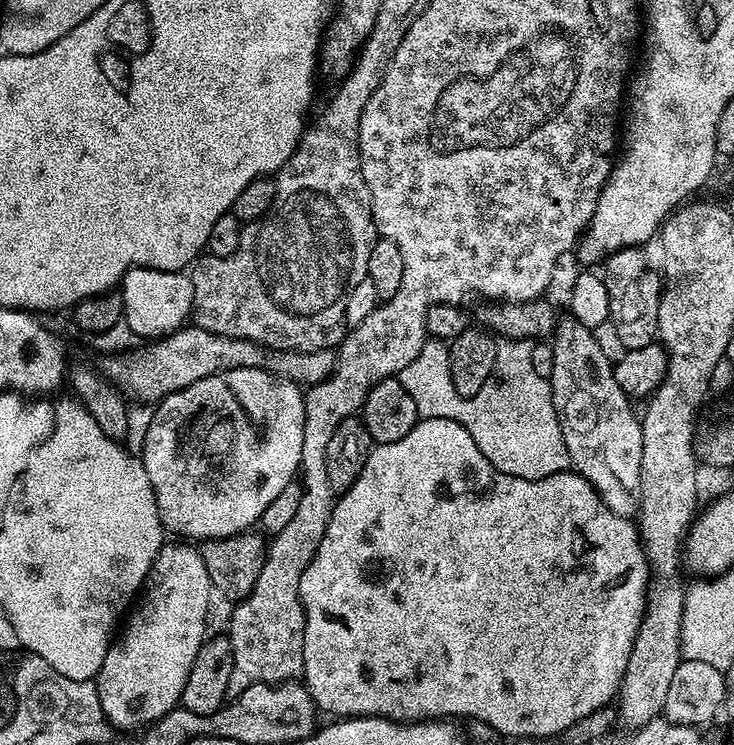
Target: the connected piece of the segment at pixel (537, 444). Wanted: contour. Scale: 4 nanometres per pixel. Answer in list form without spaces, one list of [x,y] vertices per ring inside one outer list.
[[[501,339],[496,346],[492,377],[472,396],[454,399],[448,344],[443,340],[425,340],[418,358],[398,378],[406,386],[406,394],[414,398],[421,418],[450,418],[458,422],[502,474],[527,480],[550,478],[550,474],[569,471],[570,465],[560,419],[554,410],[552,386],[548,377],[534,370],[533,347],[531,340]]]

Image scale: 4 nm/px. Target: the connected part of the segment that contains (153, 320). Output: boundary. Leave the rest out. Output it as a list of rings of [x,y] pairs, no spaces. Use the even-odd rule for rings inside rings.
[[[132,268],[124,275],[120,296],[124,300],[123,323],[130,326],[133,337],[145,336],[145,341],[155,342],[163,337],[171,336],[173,332],[185,327],[189,323],[194,302],[194,286],[191,275],[187,271],[167,272],[166,270],[154,270],[153,268]]]

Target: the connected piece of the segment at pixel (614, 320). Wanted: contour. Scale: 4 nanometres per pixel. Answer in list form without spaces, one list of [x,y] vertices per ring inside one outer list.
[[[643,247],[620,248],[611,253],[603,263],[602,275],[606,282],[606,292],[610,297],[609,319],[617,340],[625,351],[641,349],[655,343],[658,306],[663,295],[664,282],[661,273],[649,268],[650,260]]]

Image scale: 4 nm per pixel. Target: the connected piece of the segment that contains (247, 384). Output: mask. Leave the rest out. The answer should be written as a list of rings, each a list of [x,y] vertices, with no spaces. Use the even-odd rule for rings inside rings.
[[[243,368],[242,370],[226,370],[219,372],[213,376],[202,378],[198,382],[194,382],[190,386],[186,386],[182,390],[178,390],[174,394],[165,396],[163,400],[155,405],[156,413],[152,416],[152,421],[148,424],[148,429],[144,432],[144,452],[142,451],[142,459],[146,466],[146,474],[150,478],[150,486],[154,490],[154,496],[158,502],[158,510],[160,517],[164,523],[165,529],[169,533],[177,532],[177,537],[187,538],[192,542],[203,542],[205,540],[221,540],[227,536],[237,536],[240,532],[247,532],[262,518],[262,510],[266,510],[266,506],[270,506],[270,502],[274,502],[274,498],[278,498],[278,494],[282,494],[282,490],[286,490],[288,484],[293,483],[297,479],[300,471],[300,459],[302,458],[302,426],[304,425],[304,392],[301,385],[290,382],[284,376],[276,376],[273,372],[266,371],[265,368]]]

